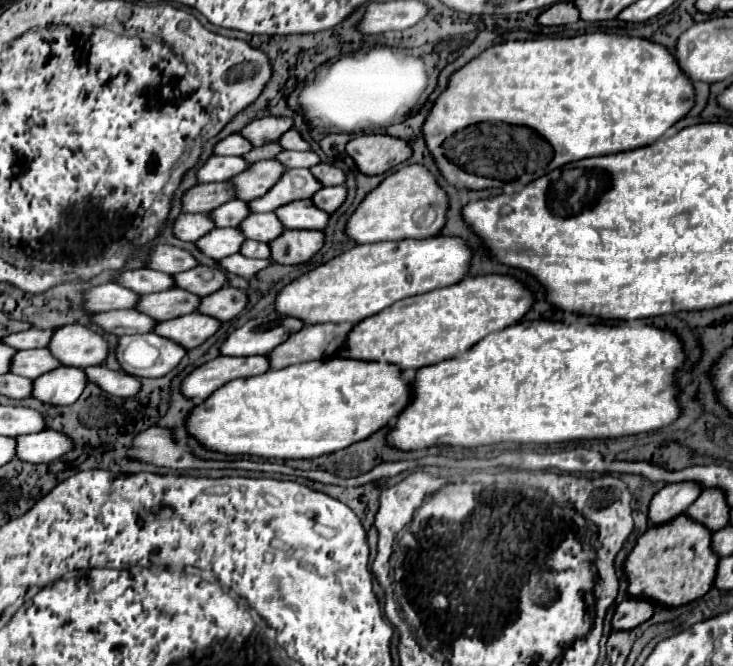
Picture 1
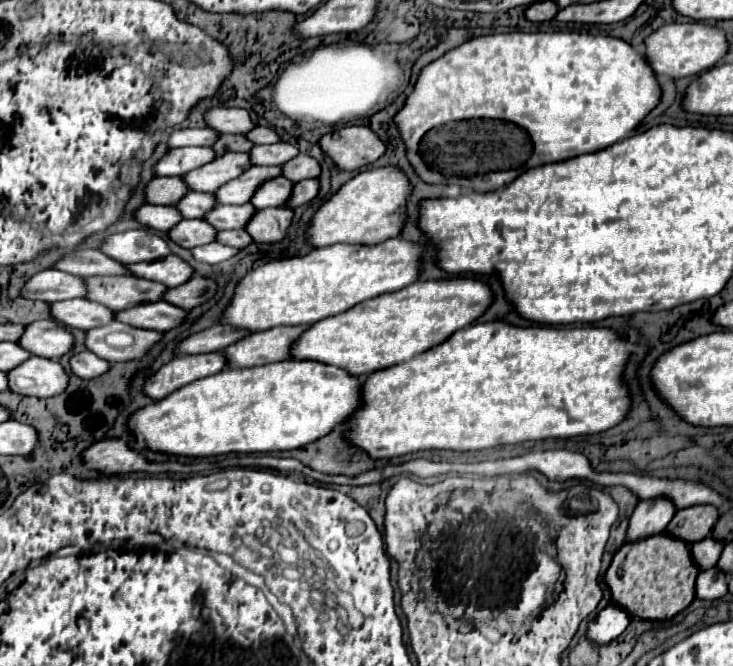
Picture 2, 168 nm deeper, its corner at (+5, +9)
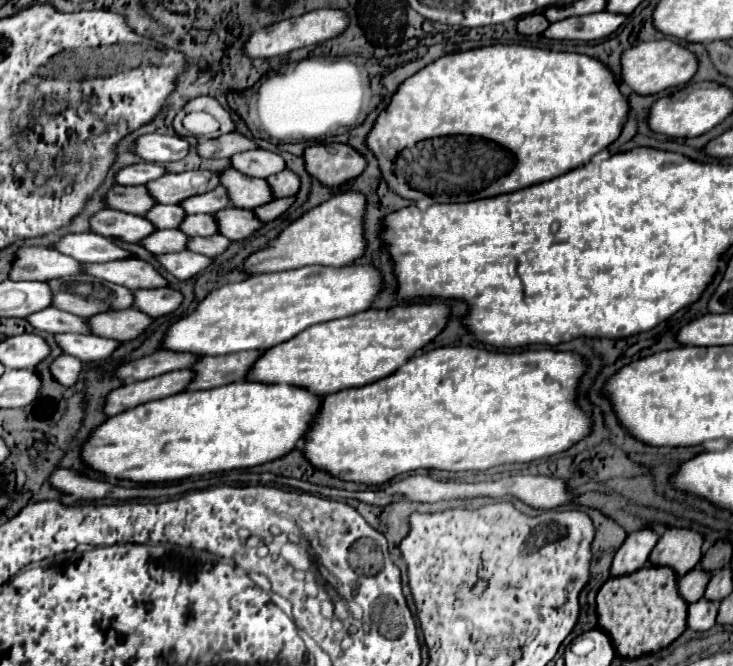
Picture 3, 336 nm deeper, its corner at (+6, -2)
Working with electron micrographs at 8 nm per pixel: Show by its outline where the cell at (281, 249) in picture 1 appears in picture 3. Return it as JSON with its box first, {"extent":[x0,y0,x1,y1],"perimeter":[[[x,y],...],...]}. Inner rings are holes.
{"extent":[214,206,262,240],"perimeter":[[[232,206],[216,212],[214,218],[218,224],[218,234],[226,236],[228,240],[244,240],[262,226],[262,222],[256,220],[256,216],[252,216],[252,210]]]}

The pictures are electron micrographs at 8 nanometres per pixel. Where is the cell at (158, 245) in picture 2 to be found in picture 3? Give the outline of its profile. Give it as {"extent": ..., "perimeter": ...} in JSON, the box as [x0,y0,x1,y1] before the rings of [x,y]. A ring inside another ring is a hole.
{"extent":[52,232,132,262],"perimeter":[[[80,232],[80,234],[64,234],[58,242],[52,244],[54,250],[76,258],[78,262],[108,262],[108,260],[122,260],[124,256],[132,256],[112,240],[98,236],[94,232]]]}

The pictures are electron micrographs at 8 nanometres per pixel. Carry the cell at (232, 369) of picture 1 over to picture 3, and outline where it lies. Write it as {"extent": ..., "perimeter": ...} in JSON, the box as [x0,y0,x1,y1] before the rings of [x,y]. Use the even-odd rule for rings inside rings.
{"extent":[104,370,192,416],"perimeter":[[[172,370],[142,382],[126,382],[106,396],[104,414],[116,416],[126,408],[134,408],[150,400],[160,400],[178,394],[188,386],[190,380],[192,380],[192,370]]]}

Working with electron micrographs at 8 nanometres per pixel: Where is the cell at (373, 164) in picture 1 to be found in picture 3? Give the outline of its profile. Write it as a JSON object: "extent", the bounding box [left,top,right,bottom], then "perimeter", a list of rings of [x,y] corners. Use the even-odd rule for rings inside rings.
{"extent":[304,144,366,188],"perimeter":[[[314,144],[304,150],[304,166],[322,186],[334,188],[360,176],[366,160],[348,144]]]}

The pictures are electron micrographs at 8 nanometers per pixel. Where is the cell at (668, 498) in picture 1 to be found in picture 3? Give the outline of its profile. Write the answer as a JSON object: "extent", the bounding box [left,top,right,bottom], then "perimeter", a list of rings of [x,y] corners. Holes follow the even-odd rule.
{"extent":[610,530,658,576],"perimeter":[[[640,530],[628,534],[628,538],[614,556],[610,576],[626,576],[644,568],[644,564],[648,562],[648,554],[656,546],[656,542],[658,534],[654,530]]]}

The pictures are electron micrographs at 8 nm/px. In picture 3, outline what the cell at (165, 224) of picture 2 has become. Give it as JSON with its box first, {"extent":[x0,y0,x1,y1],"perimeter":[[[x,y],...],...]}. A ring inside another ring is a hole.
{"extent":[90,208,154,242],"perimeter":[[[104,208],[104,210],[98,210],[90,218],[90,230],[94,234],[114,238],[114,240],[138,242],[144,236],[148,236],[154,230],[154,226],[142,216],[134,216],[134,214],[128,214],[128,212]]]}

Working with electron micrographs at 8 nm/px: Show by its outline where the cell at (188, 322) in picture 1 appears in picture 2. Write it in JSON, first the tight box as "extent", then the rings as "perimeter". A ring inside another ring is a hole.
{"extent":[117,301,187,333],"perimeter":[[[157,301],[157,303],[145,303],[137,305],[133,309],[125,309],[117,313],[117,319],[121,323],[129,323],[133,327],[143,327],[143,329],[155,329],[159,333],[171,331],[179,327],[187,319],[185,309],[167,303],[167,301]]]}

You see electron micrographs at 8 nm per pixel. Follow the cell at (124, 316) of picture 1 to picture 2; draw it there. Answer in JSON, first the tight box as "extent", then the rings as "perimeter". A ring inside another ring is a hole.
{"extent":[51,299,115,331],"perimeter":[[[69,299],[61,303],[51,303],[51,313],[55,321],[85,331],[115,321],[115,313],[109,307],[89,299]]]}

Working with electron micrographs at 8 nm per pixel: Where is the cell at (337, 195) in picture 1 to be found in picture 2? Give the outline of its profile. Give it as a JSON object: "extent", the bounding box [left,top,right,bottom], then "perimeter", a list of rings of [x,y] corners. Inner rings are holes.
{"extent":[289,179,319,207],"perimeter":[[[305,179],[301,183],[293,185],[293,197],[289,201],[289,207],[299,207],[309,203],[311,199],[315,199],[319,193],[319,179]]]}

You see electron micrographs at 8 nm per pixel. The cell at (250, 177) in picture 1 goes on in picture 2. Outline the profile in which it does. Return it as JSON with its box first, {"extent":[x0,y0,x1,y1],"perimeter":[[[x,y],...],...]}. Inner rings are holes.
{"extent":[183,153,253,193],"perimeter":[[[225,153],[223,157],[217,157],[217,161],[211,161],[201,169],[193,169],[193,173],[183,177],[189,181],[189,187],[195,187],[203,193],[215,193],[221,185],[237,179],[249,167],[253,167],[249,153]]]}

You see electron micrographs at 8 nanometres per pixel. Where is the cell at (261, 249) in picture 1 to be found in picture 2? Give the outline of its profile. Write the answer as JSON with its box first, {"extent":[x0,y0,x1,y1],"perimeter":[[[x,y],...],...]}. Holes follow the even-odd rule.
{"extent":[217,229,253,249],"perimeter":[[[235,229],[229,233],[217,233],[217,241],[223,245],[231,245],[237,249],[245,249],[249,243],[253,243],[251,235],[245,229]]]}

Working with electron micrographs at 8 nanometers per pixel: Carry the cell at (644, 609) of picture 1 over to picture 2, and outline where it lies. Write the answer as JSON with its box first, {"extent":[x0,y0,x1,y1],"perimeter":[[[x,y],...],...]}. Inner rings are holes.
{"extent":[587,603,631,643],"perimeter":[[[609,603],[603,611],[599,611],[595,621],[589,623],[587,639],[595,641],[595,643],[609,643],[627,629],[629,621],[631,621],[631,617],[623,607]]]}

